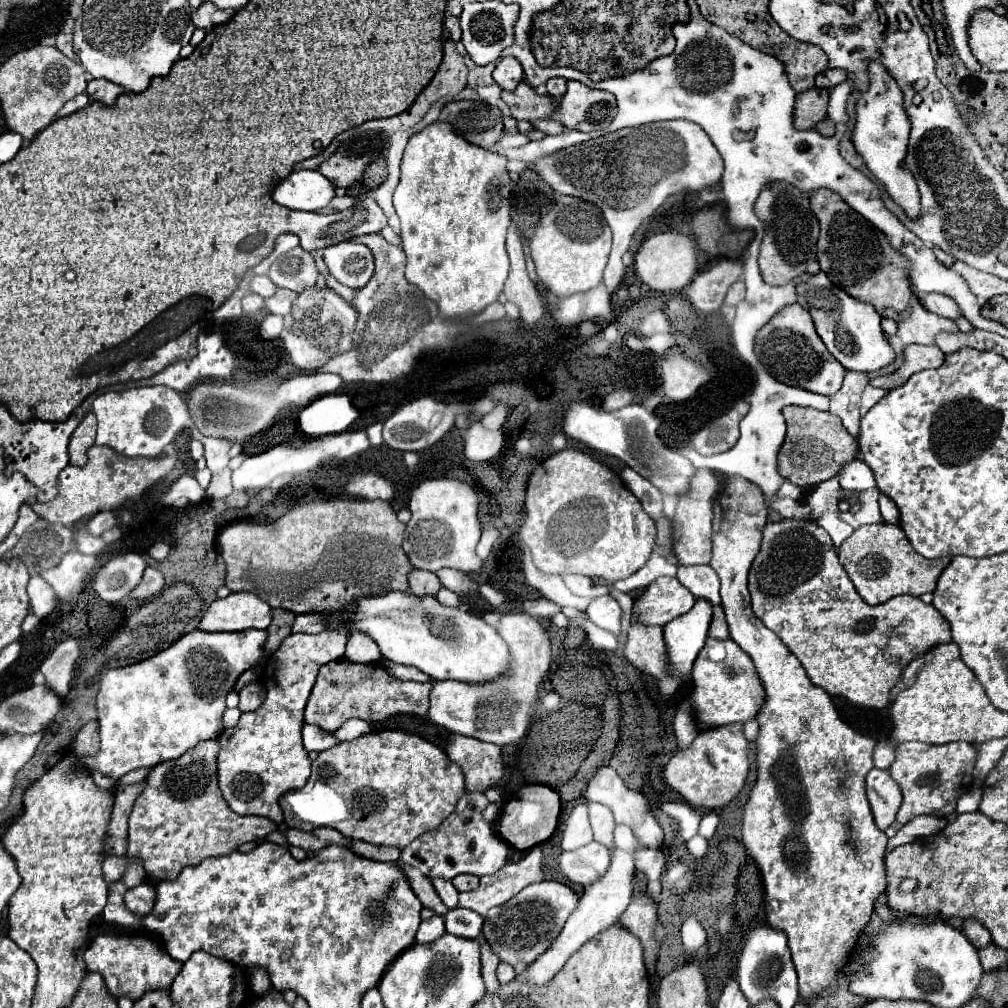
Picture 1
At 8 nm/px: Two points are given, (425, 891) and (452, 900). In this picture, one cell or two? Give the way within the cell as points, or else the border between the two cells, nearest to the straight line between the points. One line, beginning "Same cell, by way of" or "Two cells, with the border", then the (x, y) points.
Two cells, with the border (431, 879), (432, 884), (434, 885), (436, 892), (438, 893), (438, 896), (440, 896), (442, 902), (449, 909)

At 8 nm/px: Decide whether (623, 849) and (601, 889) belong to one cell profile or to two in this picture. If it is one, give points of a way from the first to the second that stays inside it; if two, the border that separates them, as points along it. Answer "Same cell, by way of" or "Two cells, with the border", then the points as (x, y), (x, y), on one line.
Same cell, by way of (619, 870)

